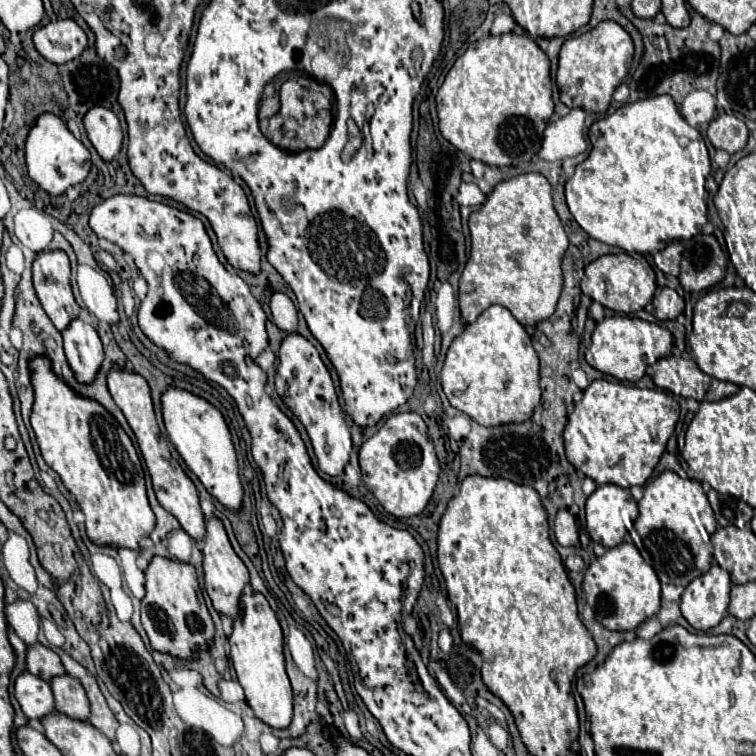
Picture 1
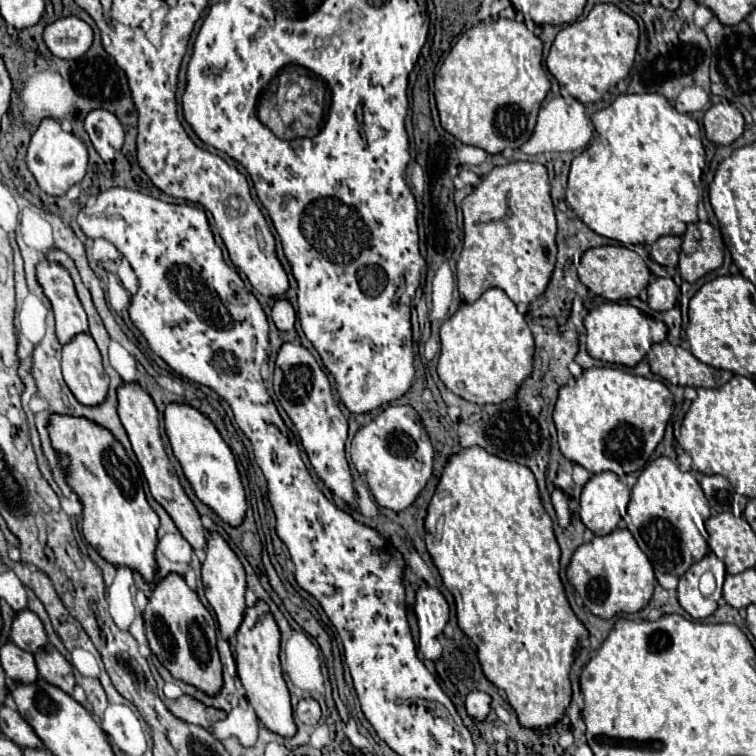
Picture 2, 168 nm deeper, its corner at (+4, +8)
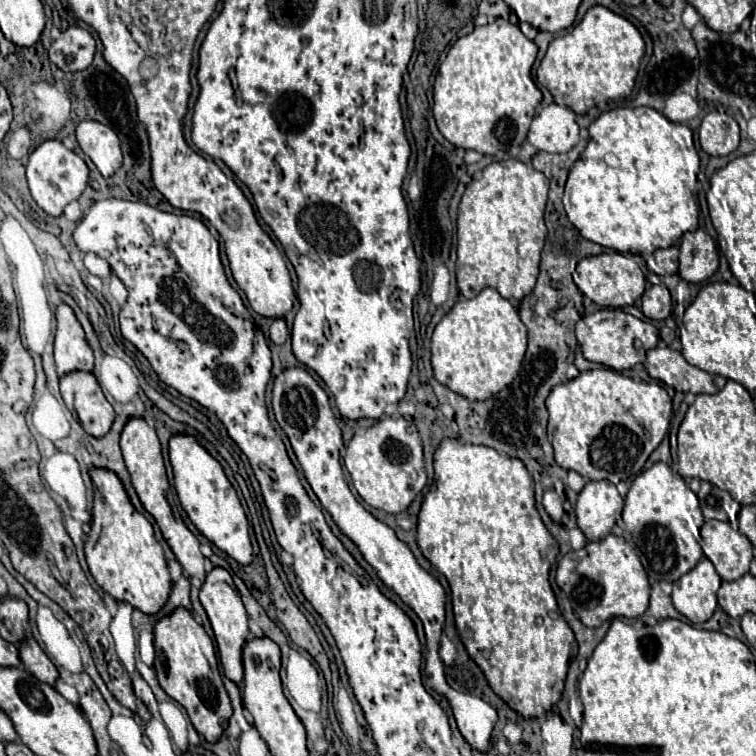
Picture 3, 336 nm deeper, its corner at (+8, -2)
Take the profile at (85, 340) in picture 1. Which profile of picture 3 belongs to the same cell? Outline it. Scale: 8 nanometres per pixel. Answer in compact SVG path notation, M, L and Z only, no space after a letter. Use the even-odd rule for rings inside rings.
M71 372L69 376L63 376L61 396L89 436L103 438L111 430L115 412L91 372Z

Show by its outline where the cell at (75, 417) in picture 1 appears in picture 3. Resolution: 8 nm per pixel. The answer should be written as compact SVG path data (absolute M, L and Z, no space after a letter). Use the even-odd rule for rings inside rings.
M91 472L91 480L95 502L91 532L85 540L85 556L91 576L115 600L127 602L143 614L153 616L167 604L173 588L167 560L163 556L161 544L155 540L153 526L133 508L121 480L117 480L113 472Z

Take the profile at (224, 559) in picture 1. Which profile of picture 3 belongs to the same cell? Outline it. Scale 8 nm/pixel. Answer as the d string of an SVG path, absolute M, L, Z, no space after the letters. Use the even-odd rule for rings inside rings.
M213 568L213 572L207 574L207 578L201 586L199 600L201 600L201 604L209 616L209 622L213 626L223 672L231 682L239 684L243 680L243 646L251 638L251 634L249 634L249 626L247 626L247 612L241 604L241 596L237 596L231 574L223 568Z

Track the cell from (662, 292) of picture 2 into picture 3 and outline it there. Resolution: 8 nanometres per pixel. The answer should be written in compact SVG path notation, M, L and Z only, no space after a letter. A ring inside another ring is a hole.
M663 284L649 286L643 294L641 312L651 320L665 320L671 314L671 294L669 294L669 290Z

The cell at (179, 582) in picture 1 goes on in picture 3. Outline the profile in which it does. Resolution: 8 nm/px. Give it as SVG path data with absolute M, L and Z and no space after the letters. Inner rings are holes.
M177 608L171 616L157 622L153 668L157 672L161 688L167 692L169 698L179 702L187 710L187 716L195 730L211 744L219 742L233 714L231 700L219 674L213 642L203 626L199 626L191 612L187 612L185 608Z

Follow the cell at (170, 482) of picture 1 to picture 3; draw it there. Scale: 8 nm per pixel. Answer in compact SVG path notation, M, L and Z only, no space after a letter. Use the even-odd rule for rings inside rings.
M133 418L129 420L129 424L125 426L123 434L121 434L121 450L123 450L123 458L125 458L125 466L131 474L131 482L133 488L143 504L143 508L155 518L155 522L161 528L163 538L167 540L167 544L171 546L177 562L181 564L183 572L187 572L189 578L197 578L197 580L205 580L205 558L199 550L199 540L191 534L191 530L183 524L181 516L177 514L175 506L175 496L171 494L171 486L163 468L163 456L161 456L161 444L159 438L155 434L153 428L149 428L149 424L143 418Z

